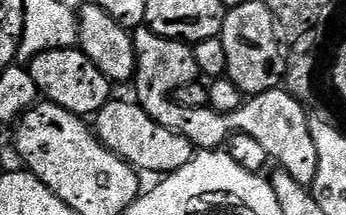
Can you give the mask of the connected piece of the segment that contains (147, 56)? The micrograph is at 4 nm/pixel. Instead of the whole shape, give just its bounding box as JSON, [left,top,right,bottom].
[132,25,318,188]

